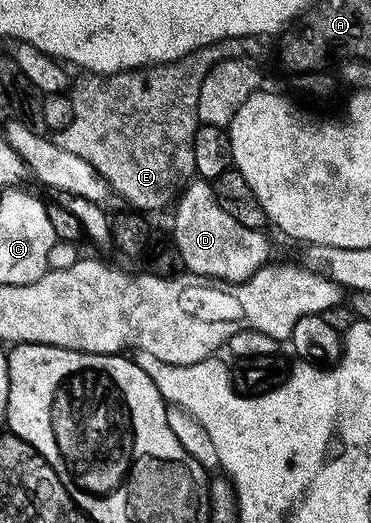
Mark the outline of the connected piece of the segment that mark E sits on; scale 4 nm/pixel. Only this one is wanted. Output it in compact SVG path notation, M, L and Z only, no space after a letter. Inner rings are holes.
M236 36L235 38L227 38L226 40L220 40L214 44L203 46L199 50L192 52L190 56L184 56L182 60L176 60L175 62L154 64L148 68L133 68L130 72L116 72L110 76L99 76L96 74L82 75L79 110L74 111L73 117L71 118L71 126L67 126L61 132L56 133L56 142L63 150L71 150L71 154L76 154L79 158L83 158L83 162L91 162L91 166L108 182L110 189L112 189L116 195L118 192L118 194L129 203L126 205L128 205L130 209L136 210L138 213L142 214L157 212L160 208L165 207L168 209L170 205L178 199L179 193L184 189L185 185L190 183L195 176L195 134L199 127L196 106L198 105L199 92L203 78L206 78L208 72L221 60L246 58L246 60L254 62L260 61L260 56L265 52L265 48L261 44L264 43L256 36Z

